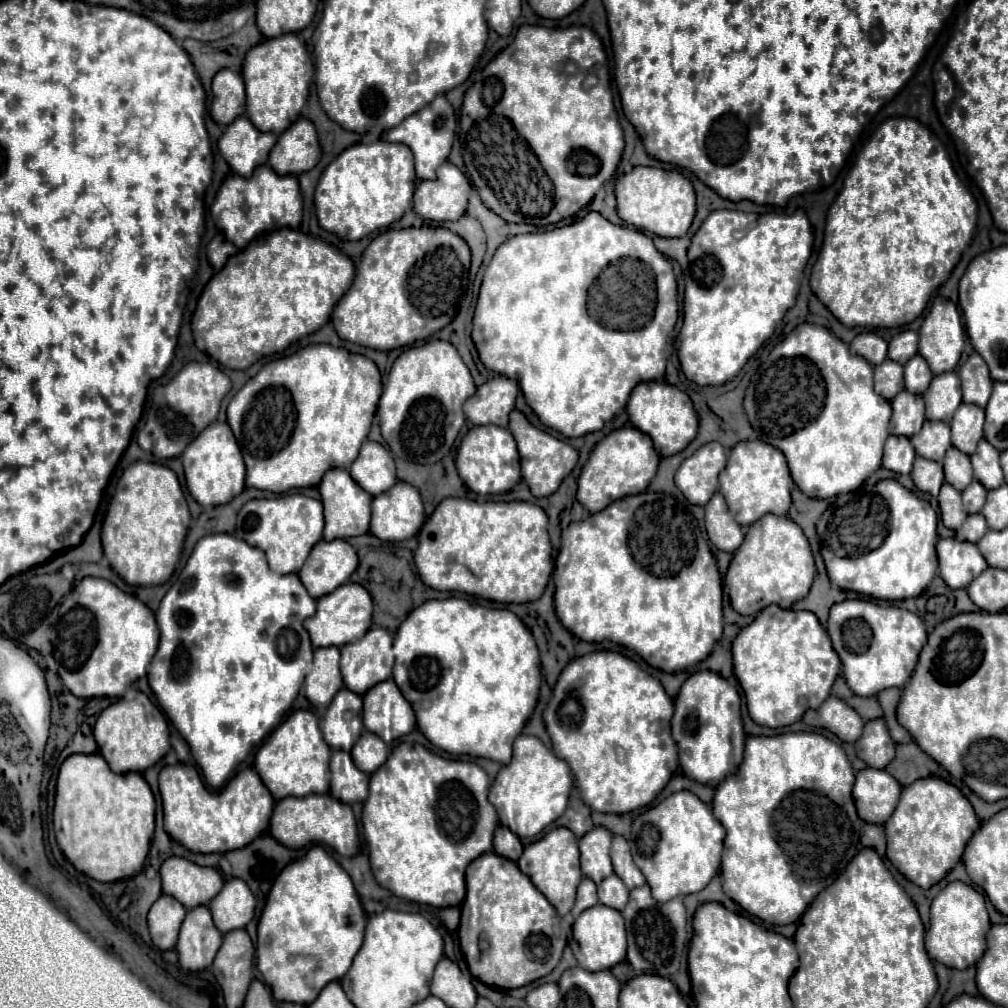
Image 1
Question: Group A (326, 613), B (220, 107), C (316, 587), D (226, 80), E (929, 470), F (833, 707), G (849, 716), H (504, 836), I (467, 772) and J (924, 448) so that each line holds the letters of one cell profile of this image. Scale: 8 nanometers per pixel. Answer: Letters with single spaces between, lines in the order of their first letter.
A
B D
C
E
F G
H
I
J

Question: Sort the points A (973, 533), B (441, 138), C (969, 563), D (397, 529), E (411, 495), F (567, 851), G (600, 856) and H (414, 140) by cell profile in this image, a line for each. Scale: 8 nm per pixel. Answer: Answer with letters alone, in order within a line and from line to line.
A
B H
C
D E
F
G

